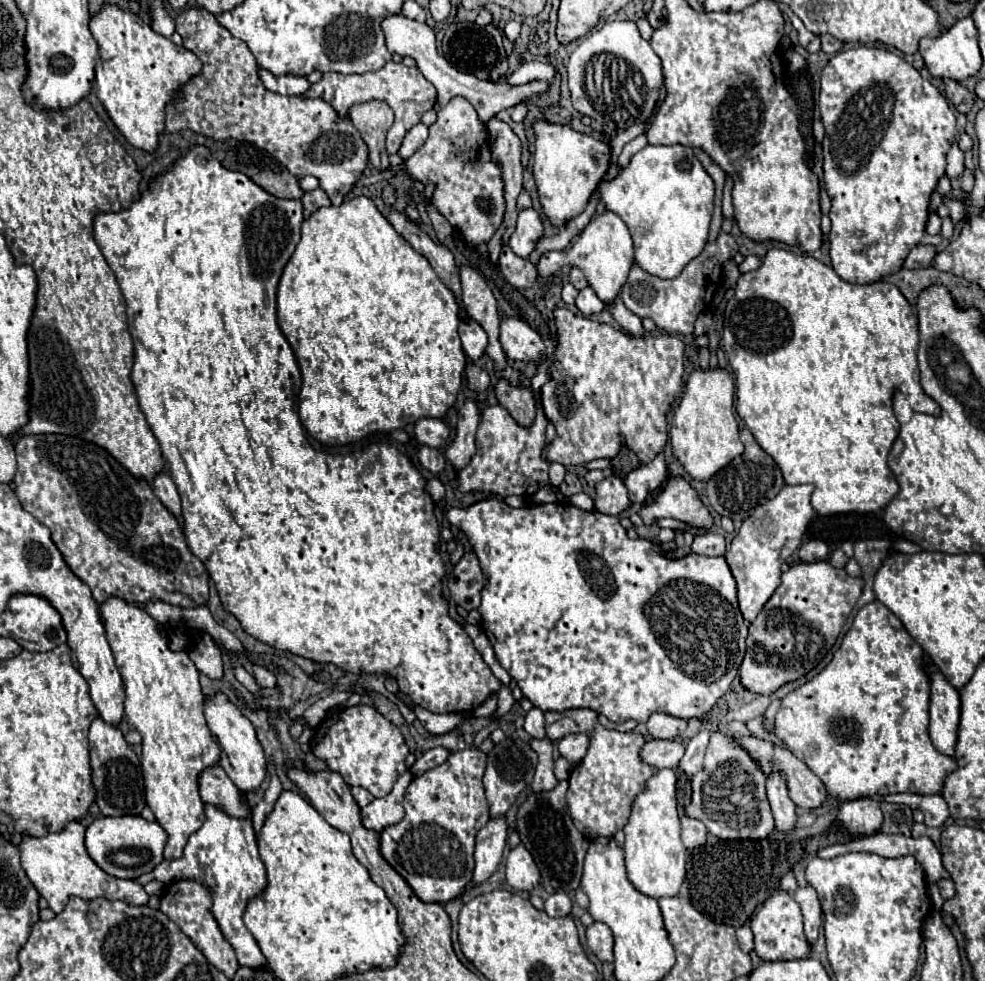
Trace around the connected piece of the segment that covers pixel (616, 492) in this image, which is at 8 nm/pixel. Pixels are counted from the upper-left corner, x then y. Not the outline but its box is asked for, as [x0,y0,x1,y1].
[594,475,630,515]

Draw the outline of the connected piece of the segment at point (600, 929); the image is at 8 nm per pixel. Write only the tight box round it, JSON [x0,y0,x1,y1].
[586,921,614,961]

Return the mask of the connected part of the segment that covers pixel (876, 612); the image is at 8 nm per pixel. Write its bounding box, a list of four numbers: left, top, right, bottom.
[776,599,958,801]

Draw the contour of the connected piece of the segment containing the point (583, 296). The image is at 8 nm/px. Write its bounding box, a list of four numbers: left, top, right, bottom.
[576,287,606,316]

